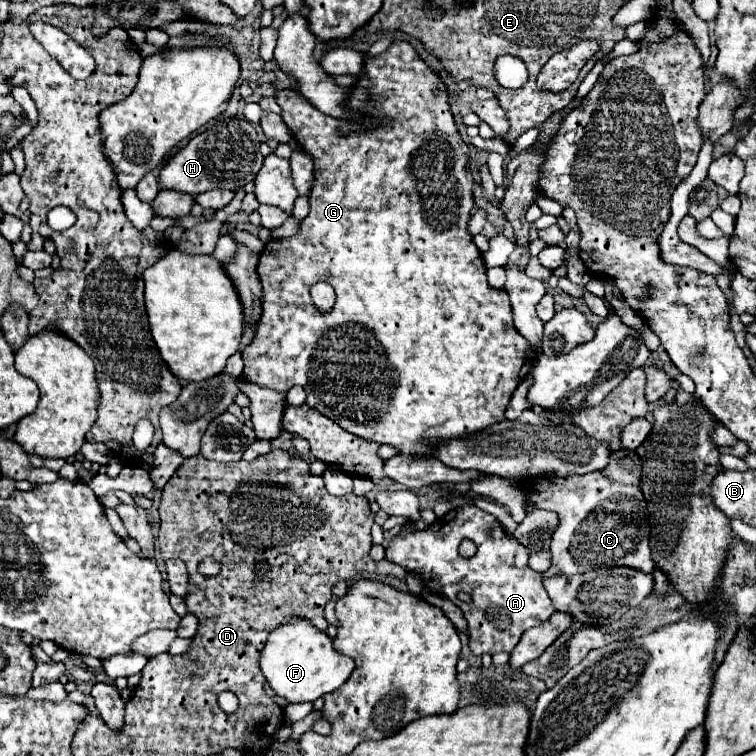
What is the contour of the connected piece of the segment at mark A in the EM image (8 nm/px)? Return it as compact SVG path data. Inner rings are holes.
M474 505L452 509L424 531L394 537L386 549L386 559L402 565L406 571L420 573L426 587L448 597L464 611L470 649L478 657L484 653L510 653L526 629L544 623L556 611L538 573L528 565L526 547L510 539L494 515L484 513ZM462 539L470 539L478 545L474 557L462 557L458 553ZM458 593L470 595L468 601L460 599Z

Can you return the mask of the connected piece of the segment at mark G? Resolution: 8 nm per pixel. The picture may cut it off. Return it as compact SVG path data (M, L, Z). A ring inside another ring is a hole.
M396 41L382 55L364 53L362 75L356 79L354 87L346 95L346 107L352 113L360 113L362 121L372 121L374 127L362 127L360 131L350 131L342 135L338 125L340 119L330 117L316 109L310 101L302 97L300 91L294 89L276 89L276 103L282 107L282 119L292 131L298 147L314 159L314 185L310 191L310 213L300 221L300 229L296 235L288 239L270 239L264 245L258 263L258 275L262 283L262 315L256 327L256 337L248 347L244 347L244 381L260 387L274 389L278 393L288 393L294 385L304 387L308 399L306 403L318 409L322 415L332 419L336 425L346 429L348 433L376 443L388 443L398 449L400 455L412 457L434 457L434 449L450 439L466 437L476 431L482 431L494 423L504 421L506 407L512 399L514 389L522 383L522 379L530 373L536 353L530 349L528 341L520 337L512 321L512 305L506 291L492 289L486 283L486 267L482 261L482 253L472 241L472 233L468 231L468 221L474 209L474 177L470 167L470 149L458 133L454 115L448 103L448 89L444 81L438 77L438 71L430 69L424 59L416 53L416 49L408 41ZM318 281L326 281L336 291L336 303L330 313L320 313L312 299L310 287Z

